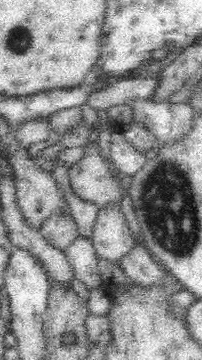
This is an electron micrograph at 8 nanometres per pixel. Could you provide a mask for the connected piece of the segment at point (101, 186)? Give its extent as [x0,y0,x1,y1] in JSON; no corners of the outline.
[69,145,122,207]

